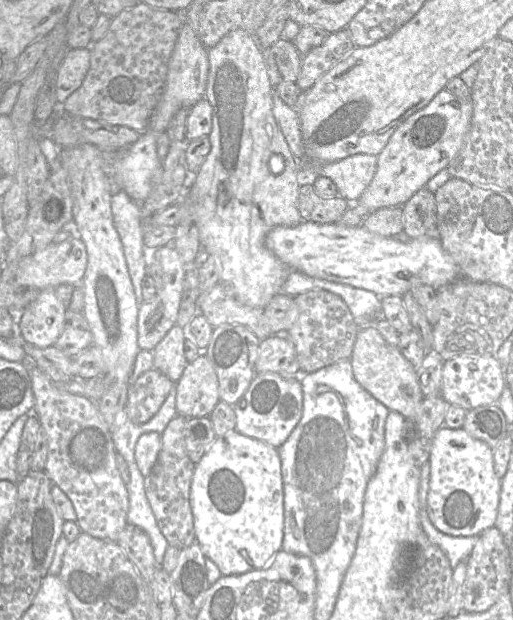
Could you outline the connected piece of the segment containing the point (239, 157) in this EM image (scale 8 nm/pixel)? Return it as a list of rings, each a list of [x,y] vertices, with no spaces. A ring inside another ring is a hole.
[[[238,29],[228,33],[221,41],[212,48],[208,48],[209,56],[209,74],[206,85],[205,99],[211,104],[213,108],[213,122],[212,130],[208,135],[211,150],[201,166],[200,170],[196,173],[195,181],[190,189],[188,195],[173,206],[167,207],[163,210],[156,212],[150,219],[145,219],[145,225],[153,226],[175,226],[177,227],[186,217],[192,217],[199,230],[199,238],[203,251],[208,255],[213,255],[219,259],[220,262],[220,281],[226,283],[232,290],[234,296],[243,304],[253,307],[264,307],[270,300],[278,293],[281,293],[281,287],[289,275],[289,269],[282,263],[266,246],[266,236],[270,230],[276,226],[296,226],[304,221],[298,209],[298,198],[300,185],[297,180],[297,172],[299,168],[299,161],[294,156],[290,147],[280,130],[274,114],[273,114],[273,90],[268,76],[267,66],[255,36],[246,32],[245,30]],[[273,154],[281,155],[285,160],[285,170],[280,174],[274,174],[269,167],[269,161]]]

